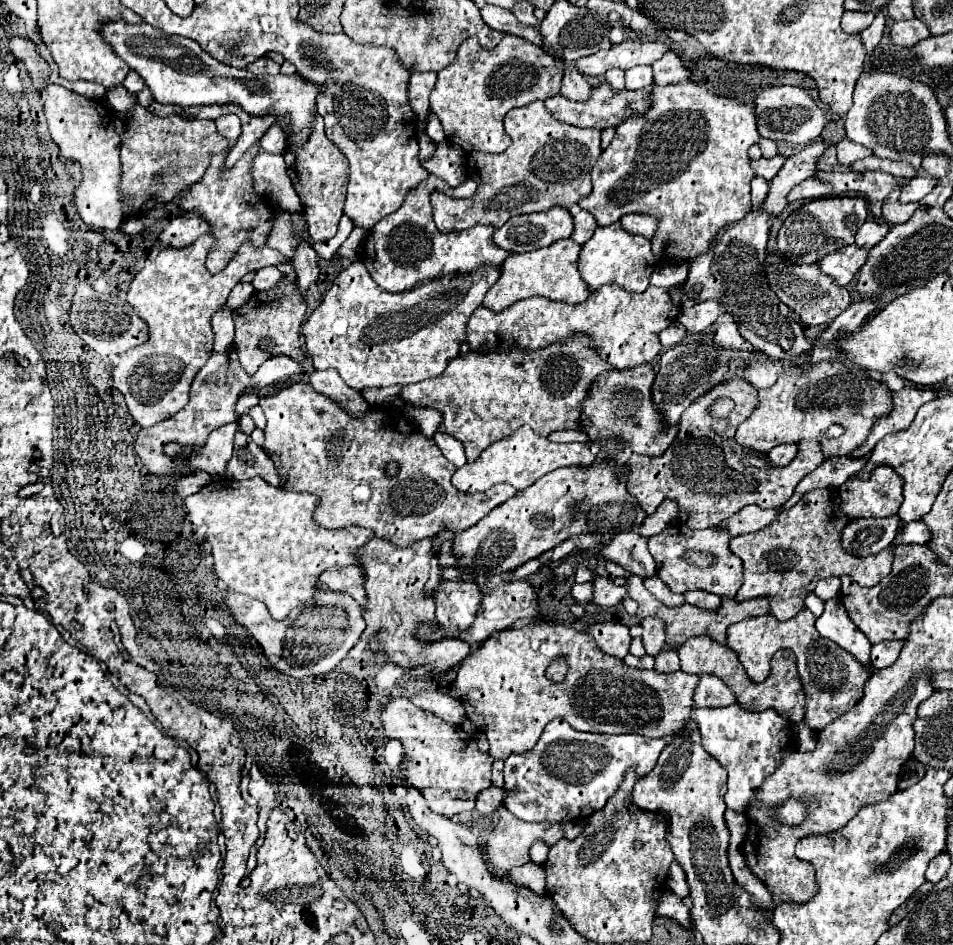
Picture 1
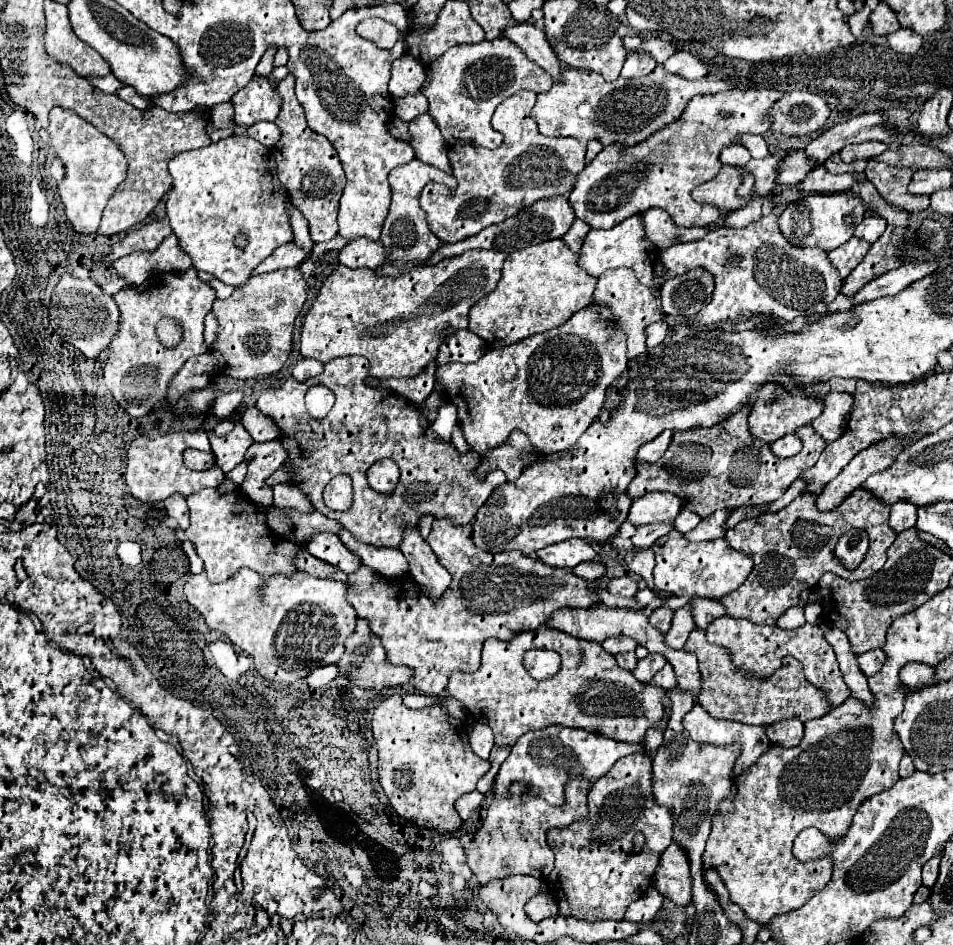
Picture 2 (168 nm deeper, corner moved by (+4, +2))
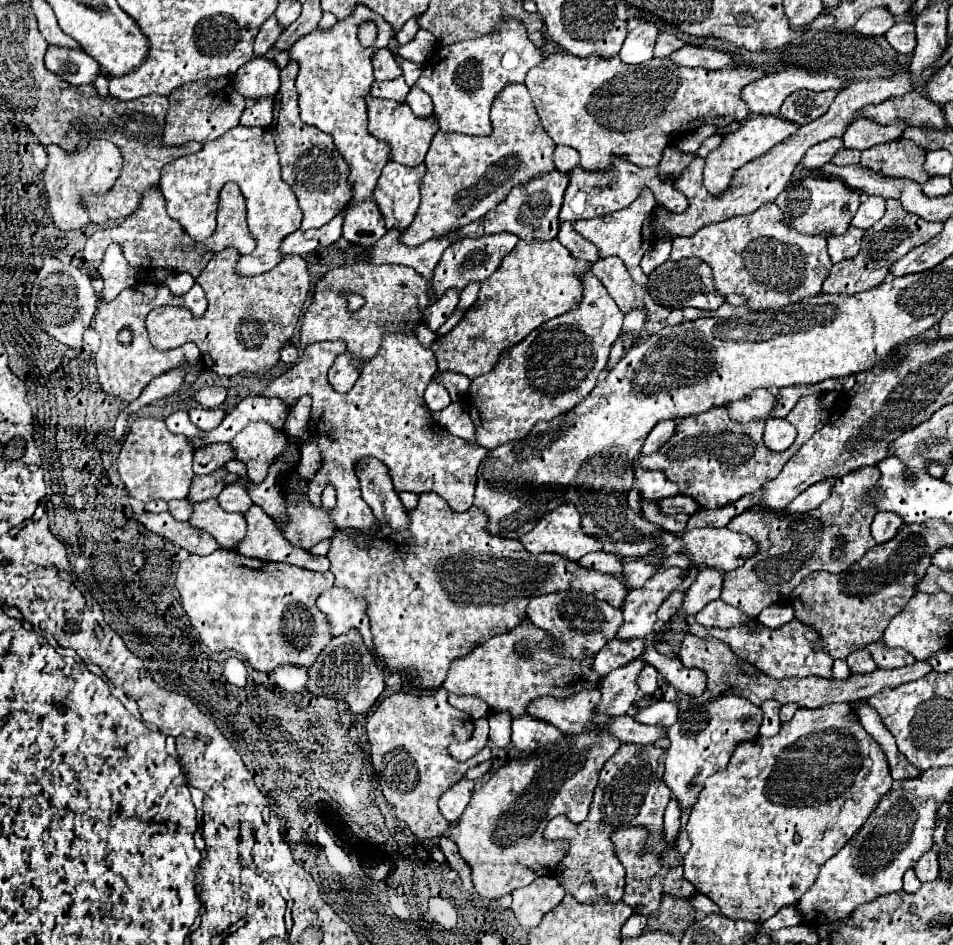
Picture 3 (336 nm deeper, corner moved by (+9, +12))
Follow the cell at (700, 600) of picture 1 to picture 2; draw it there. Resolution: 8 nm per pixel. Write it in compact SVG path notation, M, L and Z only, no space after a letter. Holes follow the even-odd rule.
M692 599L692 609L694 609L694 617L696 617L696 625L700 629L706 629L714 619L724 617L726 609L722 607L720 601L708 601L708 599Z

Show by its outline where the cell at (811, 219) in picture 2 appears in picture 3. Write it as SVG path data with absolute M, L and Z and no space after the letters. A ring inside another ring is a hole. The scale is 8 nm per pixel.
M809 177L797 183L789 183L779 197L775 199L777 207L783 211L783 221L789 227L797 227L799 233L807 235L843 235L855 217L859 207L859 193L849 189L839 179L825 179L825 177Z

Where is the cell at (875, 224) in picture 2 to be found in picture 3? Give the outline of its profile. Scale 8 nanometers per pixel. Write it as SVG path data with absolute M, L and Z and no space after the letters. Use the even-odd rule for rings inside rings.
M867 197L857 209L857 215L853 217L851 225L859 229L869 229L873 223L877 223L885 213L885 199L883 197Z

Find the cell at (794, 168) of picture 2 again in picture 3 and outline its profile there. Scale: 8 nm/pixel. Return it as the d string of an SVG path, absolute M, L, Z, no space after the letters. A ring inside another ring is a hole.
M827 139L825 143L817 143L815 147L809 147L807 153L803 155L801 167L807 169L807 171L819 169L819 167L823 167L825 163L829 163L831 157L833 157L839 149L843 149L843 141L841 141L841 139Z

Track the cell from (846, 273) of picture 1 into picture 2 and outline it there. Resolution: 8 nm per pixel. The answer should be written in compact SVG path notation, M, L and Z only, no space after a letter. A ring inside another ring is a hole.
M852 237L848 243L840 245L838 249L832 249L832 251L828 253L828 257L830 257L832 265L840 271L842 279L846 279L848 273L850 273L850 271L862 261L862 257L868 253L868 249L870 249L870 243L868 243L868 241Z

